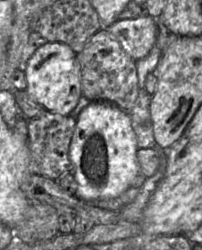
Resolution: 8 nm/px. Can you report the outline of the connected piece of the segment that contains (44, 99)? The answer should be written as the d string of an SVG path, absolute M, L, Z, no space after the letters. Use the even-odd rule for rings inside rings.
M46 42L29 59L25 67L28 95L47 111L70 115L82 93L80 65L77 53L66 43Z

